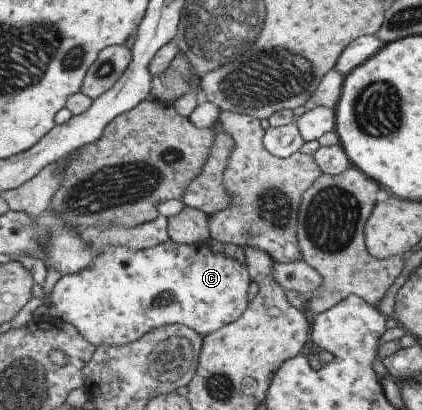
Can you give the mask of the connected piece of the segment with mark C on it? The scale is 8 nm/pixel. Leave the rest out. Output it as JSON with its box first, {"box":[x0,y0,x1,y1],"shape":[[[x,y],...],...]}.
{"box":[49,239,252,347],"shape":[[[169,239],[146,249],[106,247],[90,267],[63,275],[55,283],[50,294],[49,316],[74,324],[96,347],[124,347],[167,325],[185,325],[206,337],[244,315],[249,308],[252,282],[248,265],[237,257],[214,251],[208,244],[209,241],[178,243]]]}

